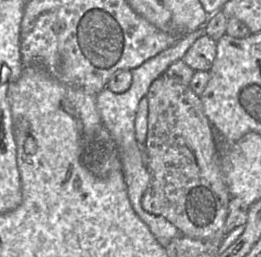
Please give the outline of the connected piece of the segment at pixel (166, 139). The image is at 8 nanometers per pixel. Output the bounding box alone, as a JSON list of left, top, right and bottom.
[141,74,230,240]

